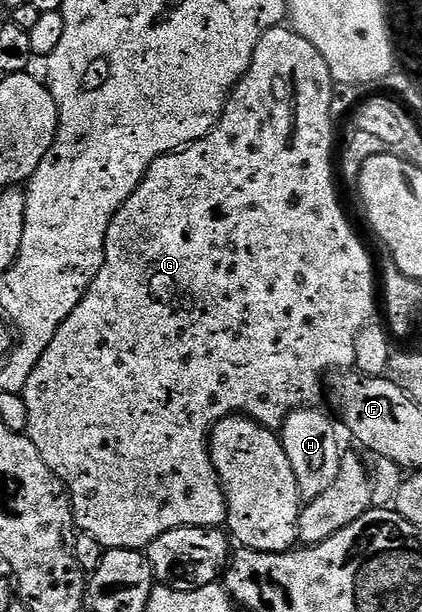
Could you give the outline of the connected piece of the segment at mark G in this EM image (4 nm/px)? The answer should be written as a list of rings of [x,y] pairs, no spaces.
[[[289,27],[269,29],[256,47],[254,58],[248,67],[246,76],[241,77],[237,85],[234,86],[233,91],[231,91],[230,100],[226,103],[226,112],[223,113],[222,118],[218,120],[217,125],[215,125],[209,135],[200,141],[193,141],[191,145],[178,150],[176,153],[169,153],[160,159],[156,159],[156,163],[152,163],[152,167],[144,175],[141,183],[138,184],[138,189],[135,193],[122,204],[120,211],[114,216],[112,223],[108,227],[106,262],[100,267],[96,279],[90,284],[90,288],[86,290],[84,299],[76,307],[76,311],[72,311],[72,315],[68,315],[68,319],[64,319],[64,323],[60,327],[60,331],[56,331],[56,336],[52,339],[52,343],[48,343],[48,351],[44,351],[44,355],[40,355],[40,363],[36,363],[36,371],[32,371],[32,375],[28,375],[28,383],[22,388],[21,392],[22,399],[27,404],[28,409],[28,427],[25,434],[32,439],[32,443],[36,443],[36,451],[40,451],[44,463],[48,463],[48,467],[52,467],[54,474],[65,483],[66,490],[70,493],[70,503],[74,507],[75,526],[85,536],[96,539],[96,543],[100,543],[103,550],[137,549],[144,551],[156,539],[160,539],[160,535],[164,535],[173,529],[183,529],[189,525],[200,527],[201,529],[225,526],[226,493],[222,489],[222,480],[218,477],[210,458],[210,433],[214,429],[214,425],[231,415],[245,415],[253,419],[253,421],[260,422],[268,429],[281,430],[282,425],[286,422],[286,416],[292,410],[314,407],[319,404],[318,400],[321,397],[323,400],[324,382],[327,380],[328,375],[333,374],[335,371],[350,371],[355,368],[356,339],[360,335],[362,328],[375,320],[376,265],[375,262],[374,265],[370,262],[370,253],[366,250],[365,243],[358,238],[357,231],[350,226],[350,221],[346,218],[345,211],[342,210],[342,201],[338,198],[338,189],[334,186],[334,169],[336,173],[334,89],[336,90],[336,83],[328,71],[328,63],[324,63],[324,55],[320,55],[320,51],[316,51],[316,47],[312,47],[312,43],[308,43],[308,39],[304,39]]]

